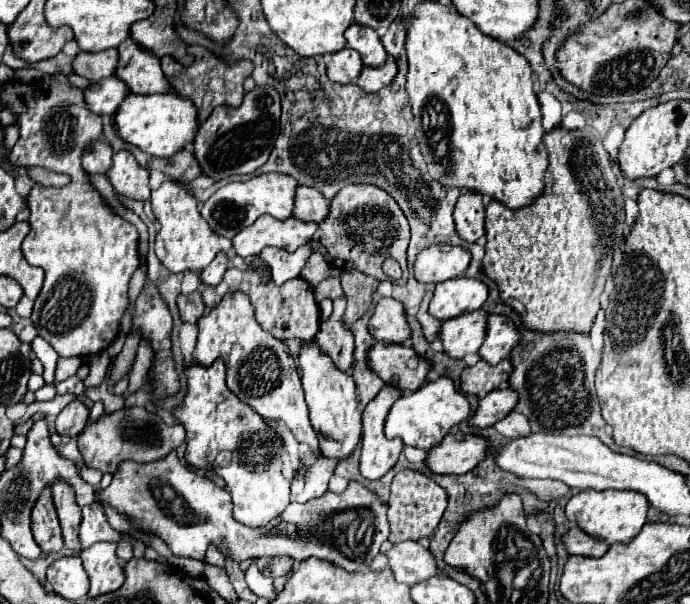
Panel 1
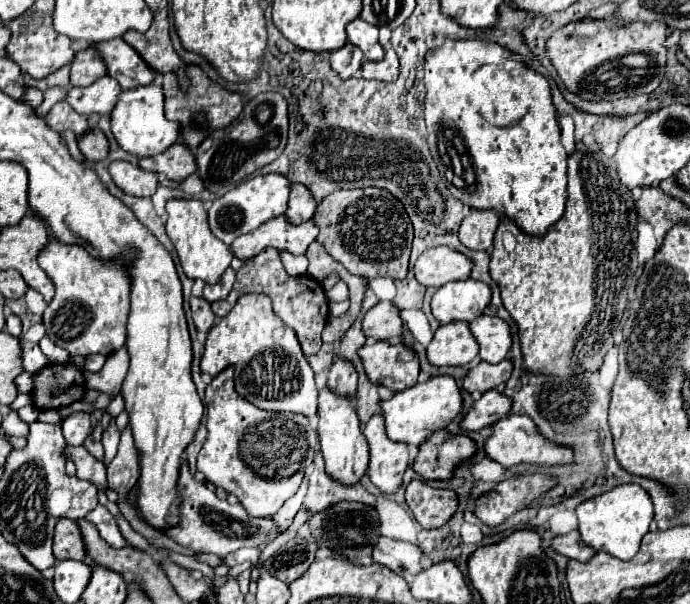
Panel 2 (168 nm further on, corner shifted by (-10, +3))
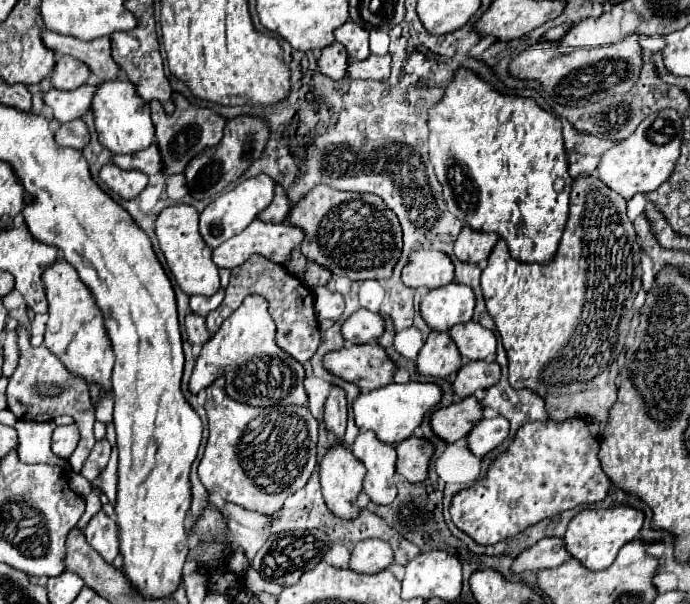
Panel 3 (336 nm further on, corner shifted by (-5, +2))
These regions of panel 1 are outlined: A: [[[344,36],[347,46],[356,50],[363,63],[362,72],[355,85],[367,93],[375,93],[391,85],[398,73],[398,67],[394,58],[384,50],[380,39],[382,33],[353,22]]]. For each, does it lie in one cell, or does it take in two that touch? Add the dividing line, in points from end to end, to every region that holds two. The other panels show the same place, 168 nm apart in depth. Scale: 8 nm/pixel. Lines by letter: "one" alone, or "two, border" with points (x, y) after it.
A: two, border (389, 56), (380, 66), (363, 66)

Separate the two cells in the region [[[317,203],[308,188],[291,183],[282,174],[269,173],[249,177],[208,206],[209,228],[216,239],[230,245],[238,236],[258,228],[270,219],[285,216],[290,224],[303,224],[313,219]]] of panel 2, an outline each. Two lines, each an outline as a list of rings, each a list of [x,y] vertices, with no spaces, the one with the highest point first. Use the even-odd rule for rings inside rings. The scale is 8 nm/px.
[[[269,173],[249,177],[208,206],[209,228],[216,239],[230,245],[238,236],[258,228],[270,219],[282,216],[288,209],[291,180],[282,174]]]
[[[291,183],[288,209],[284,212],[290,224],[303,224],[313,219],[317,203],[308,188],[300,183]]]

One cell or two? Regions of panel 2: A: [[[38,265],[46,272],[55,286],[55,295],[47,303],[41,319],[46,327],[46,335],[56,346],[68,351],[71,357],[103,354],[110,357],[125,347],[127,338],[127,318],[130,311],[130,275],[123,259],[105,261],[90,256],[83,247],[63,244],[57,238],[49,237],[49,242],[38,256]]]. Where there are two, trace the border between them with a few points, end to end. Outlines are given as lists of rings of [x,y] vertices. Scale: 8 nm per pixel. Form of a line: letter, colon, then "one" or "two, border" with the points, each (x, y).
A: one

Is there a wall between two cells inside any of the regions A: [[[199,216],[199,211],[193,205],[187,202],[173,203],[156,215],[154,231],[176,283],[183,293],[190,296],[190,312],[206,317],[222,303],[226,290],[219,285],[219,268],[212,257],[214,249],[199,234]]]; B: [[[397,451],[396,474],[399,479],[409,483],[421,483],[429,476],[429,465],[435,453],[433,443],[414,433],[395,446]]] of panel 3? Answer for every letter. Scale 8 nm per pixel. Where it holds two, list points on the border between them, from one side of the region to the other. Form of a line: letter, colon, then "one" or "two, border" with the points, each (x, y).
A: two, border (220, 288), (210, 295), (193, 294), (190, 296)
B: one

